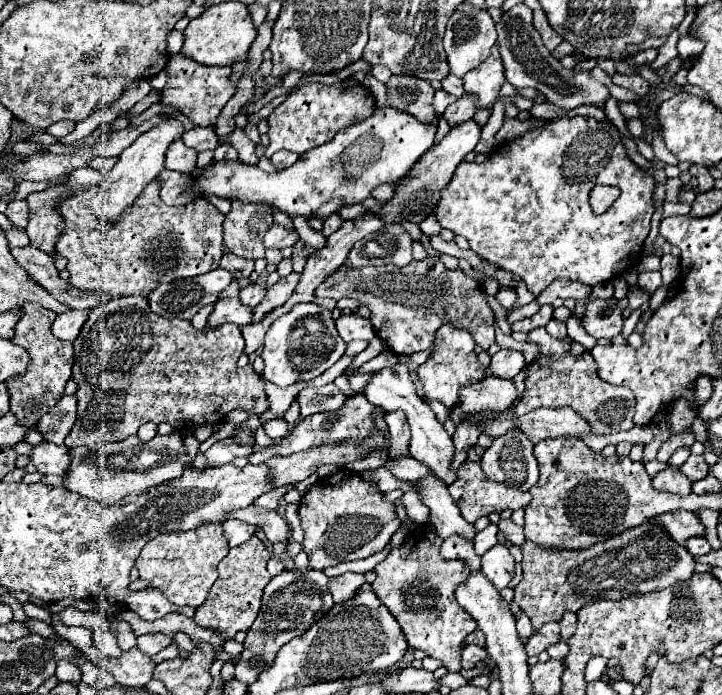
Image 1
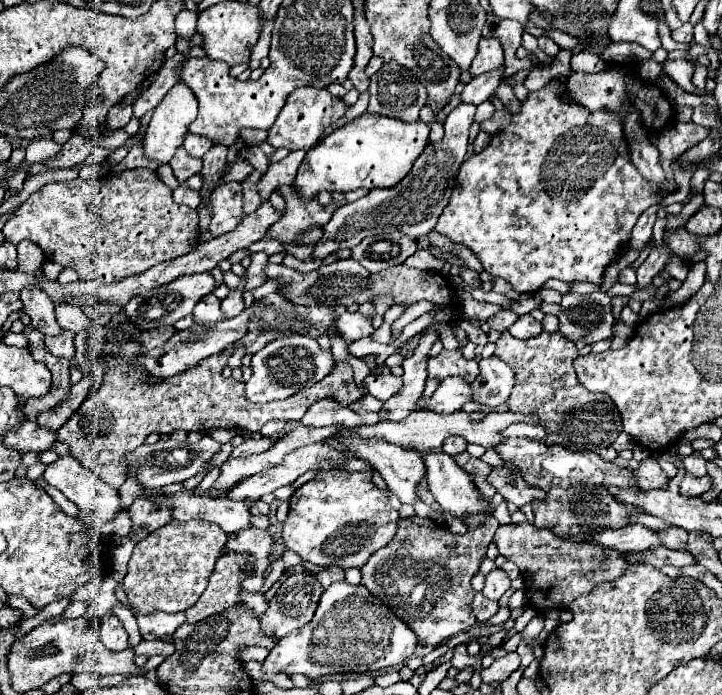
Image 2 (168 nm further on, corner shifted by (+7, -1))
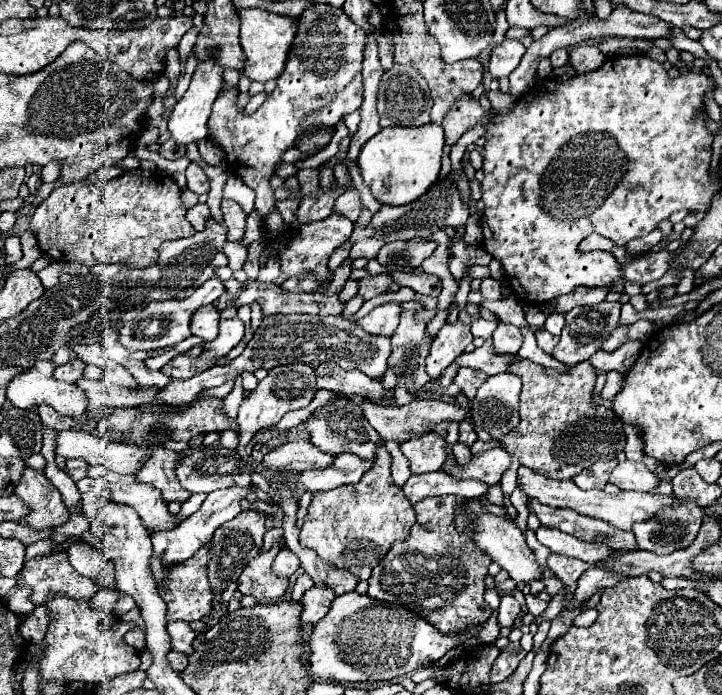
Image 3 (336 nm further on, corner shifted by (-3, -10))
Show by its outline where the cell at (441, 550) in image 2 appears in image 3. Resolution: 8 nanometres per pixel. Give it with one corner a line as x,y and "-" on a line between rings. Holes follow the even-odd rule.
443,495
429,497
415,505
417,521
407,539
395,541
391,551
379,561
369,577
367,595
389,601
425,617
441,633
479,627
491,615
491,607
483,599
485,577
491,557
467,535
455,531
455,503
461,497

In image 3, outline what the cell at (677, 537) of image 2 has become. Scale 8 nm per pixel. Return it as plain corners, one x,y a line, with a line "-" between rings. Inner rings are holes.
675,499
675,507
667,507
663,515
647,519
647,523
635,523
631,529
637,537
639,549
657,555
669,555
677,549
689,547
703,523
703,509
689,499

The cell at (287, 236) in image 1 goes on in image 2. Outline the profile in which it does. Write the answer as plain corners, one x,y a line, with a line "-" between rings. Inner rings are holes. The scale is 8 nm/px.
280,186
276,191
285,198
287,210
281,216
281,220
275,222
275,226
269,226
269,232
265,232
265,238
273,238
289,246
297,246
297,238
301,238
305,230
311,230
313,226
323,226
325,222
329,222
333,210
337,208
335,202
329,204
327,208
319,206
317,200
301,202
291,186

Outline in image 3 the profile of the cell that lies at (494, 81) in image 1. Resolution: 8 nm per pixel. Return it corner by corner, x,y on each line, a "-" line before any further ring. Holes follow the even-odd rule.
505,39
501,45
497,45
493,49
493,55
491,55
491,61
489,61
489,71
493,77
505,77
505,75
511,75
521,57
525,53
525,47
521,41
509,41

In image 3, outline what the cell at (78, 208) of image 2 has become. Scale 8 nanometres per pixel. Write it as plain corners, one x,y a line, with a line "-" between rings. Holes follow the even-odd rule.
133,169
109,181
83,181
55,187
51,195
35,209
29,229
35,233
41,251
51,255
55,261
77,261
89,267
99,263
125,263
125,269
145,269
157,263
157,251
163,241
181,239
195,233
191,223
187,223
185,213
187,209
181,203
181,189
171,175
163,171

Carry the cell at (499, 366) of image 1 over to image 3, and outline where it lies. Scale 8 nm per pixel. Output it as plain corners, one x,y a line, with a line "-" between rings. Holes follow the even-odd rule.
499,373
491,375
477,391
475,399
471,401
471,419
477,427
487,431
491,439
501,439
505,433
513,431
519,425
519,393
521,393
521,379
513,373

